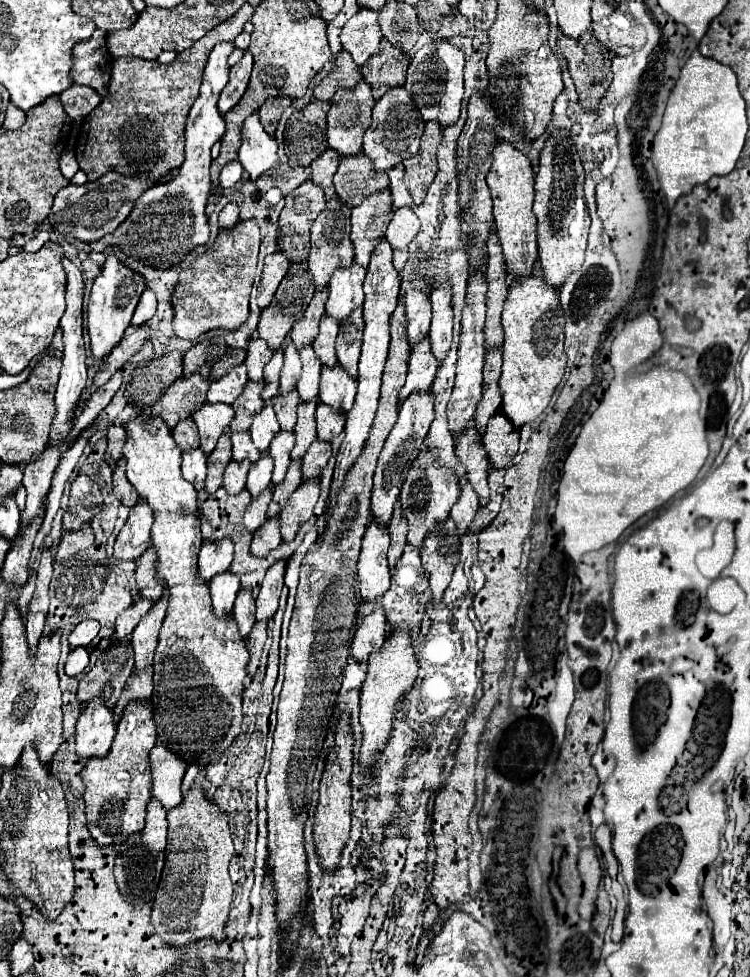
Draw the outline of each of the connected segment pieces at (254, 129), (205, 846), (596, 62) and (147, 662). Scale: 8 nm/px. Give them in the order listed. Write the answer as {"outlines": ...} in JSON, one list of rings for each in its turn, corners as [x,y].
{"outlines":[[[[257,113],[245,119],[241,135],[243,135],[243,143],[239,147],[239,161],[243,169],[249,173],[249,179],[257,181],[269,169],[279,165],[277,141],[265,133]]],[[[191,787],[183,803],[167,813],[167,821],[167,855],[155,895],[151,923],[163,943],[173,949],[181,949],[187,943],[205,937],[221,943],[225,939],[233,895],[227,873],[227,865],[233,857],[227,815],[205,799],[201,787]]],[[[587,31],[587,35],[581,35],[581,39],[569,39],[565,35],[559,35],[557,49],[567,59],[569,73],[571,73],[571,79],[575,83],[577,95],[579,95],[579,105],[587,113],[597,111],[601,99],[605,97],[605,91],[609,89],[611,77],[613,77],[613,73],[611,73],[611,57],[609,57],[607,49],[601,47],[601,43],[597,43],[597,39],[593,37],[591,31]]],[[[163,595],[131,633],[131,647],[135,651],[135,671],[143,671],[153,665],[153,651],[157,645],[157,635],[159,635],[165,611],[167,611],[167,599]]]]}

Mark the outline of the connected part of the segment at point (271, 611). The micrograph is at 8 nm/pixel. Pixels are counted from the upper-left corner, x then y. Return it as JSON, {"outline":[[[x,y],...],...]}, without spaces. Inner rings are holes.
{"outline":[[[279,561],[269,567],[261,583],[261,591],[257,595],[257,619],[271,619],[275,615],[283,587],[283,575],[285,575],[285,561]]]}

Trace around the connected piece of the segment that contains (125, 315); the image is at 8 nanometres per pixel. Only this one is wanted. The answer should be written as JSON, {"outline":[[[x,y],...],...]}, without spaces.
{"outline":[[[109,255],[99,277],[93,283],[91,289],[91,299],[89,299],[89,309],[87,309],[87,331],[91,337],[91,355],[95,359],[105,359],[123,339],[125,329],[131,325],[133,311],[137,307],[137,301],[145,289],[145,281],[133,273],[131,269],[123,267],[117,257]]]}

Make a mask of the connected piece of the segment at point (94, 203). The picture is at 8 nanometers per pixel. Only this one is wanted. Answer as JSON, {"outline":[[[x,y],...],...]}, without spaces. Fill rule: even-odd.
{"outline":[[[173,169],[163,179],[153,181],[153,179],[145,179],[145,177],[129,177],[129,175],[121,175],[117,171],[109,171],[97,181],[87,181],[83,185],[69,183],[67,187],[57,191],[51,213],[49,213],[47,219],[53,225],[53,229],[59,231],[61,235],[79,239],[83,243],[93,243],[93,241],[101,239],[103,235],[113,233],[119,227],[119,223],[123,223],[129,217],[135,201],[149,187],[153,187],[157,183],[163,183],[163,181],[171,181],[177,175],[179,175],[179,169]]]}

